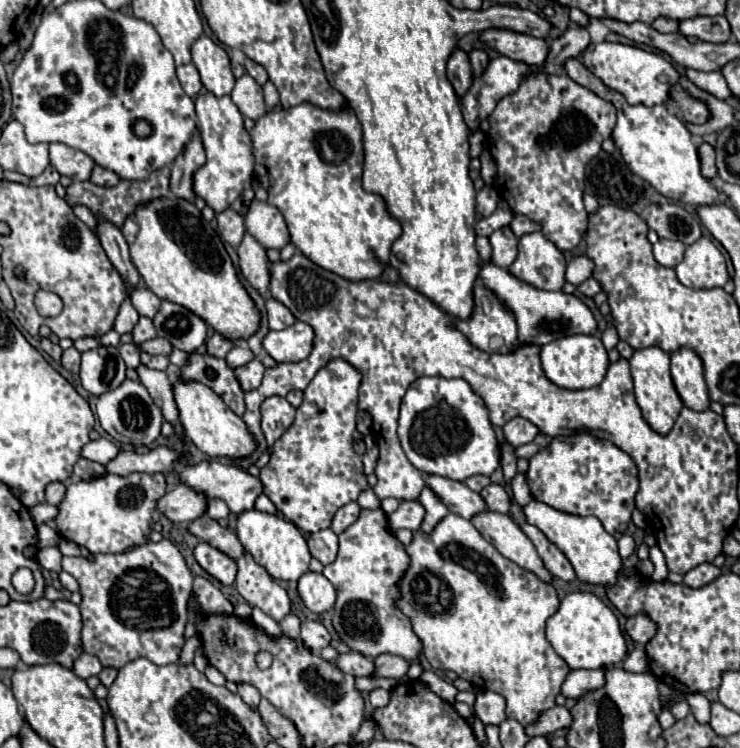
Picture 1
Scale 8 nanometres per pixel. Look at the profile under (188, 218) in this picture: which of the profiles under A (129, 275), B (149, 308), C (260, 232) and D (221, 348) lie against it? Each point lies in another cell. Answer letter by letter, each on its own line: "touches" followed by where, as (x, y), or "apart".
A: touches (130, 256)
B: touches (152, 291)
C: apart
D: touches (225, 335)

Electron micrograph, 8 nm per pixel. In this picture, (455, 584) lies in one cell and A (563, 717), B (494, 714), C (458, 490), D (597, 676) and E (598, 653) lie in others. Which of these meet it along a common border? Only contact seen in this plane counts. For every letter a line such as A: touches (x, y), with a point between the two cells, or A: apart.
A: touches (540, 715)
B: touches (499, 695)
C: touches (459, 515)
D: touches (563, 681)
E: touches (550, 643)

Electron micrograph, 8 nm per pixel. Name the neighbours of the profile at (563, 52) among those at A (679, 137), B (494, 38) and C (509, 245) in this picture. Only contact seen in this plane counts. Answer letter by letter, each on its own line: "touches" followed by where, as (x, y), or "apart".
A: touches (568, 59)
B: touches (547, 55)
C: apart

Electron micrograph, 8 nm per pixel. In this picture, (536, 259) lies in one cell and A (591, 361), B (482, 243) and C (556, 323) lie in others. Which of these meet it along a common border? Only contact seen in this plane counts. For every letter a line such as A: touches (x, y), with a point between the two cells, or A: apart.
A: apart
B: apart
C: touches (530, 283)

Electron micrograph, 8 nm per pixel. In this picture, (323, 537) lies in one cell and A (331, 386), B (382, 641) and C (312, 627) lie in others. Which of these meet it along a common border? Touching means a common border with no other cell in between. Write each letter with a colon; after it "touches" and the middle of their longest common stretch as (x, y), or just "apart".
A: touches (317, 531)
B: touches (337, 552)
C: apart

